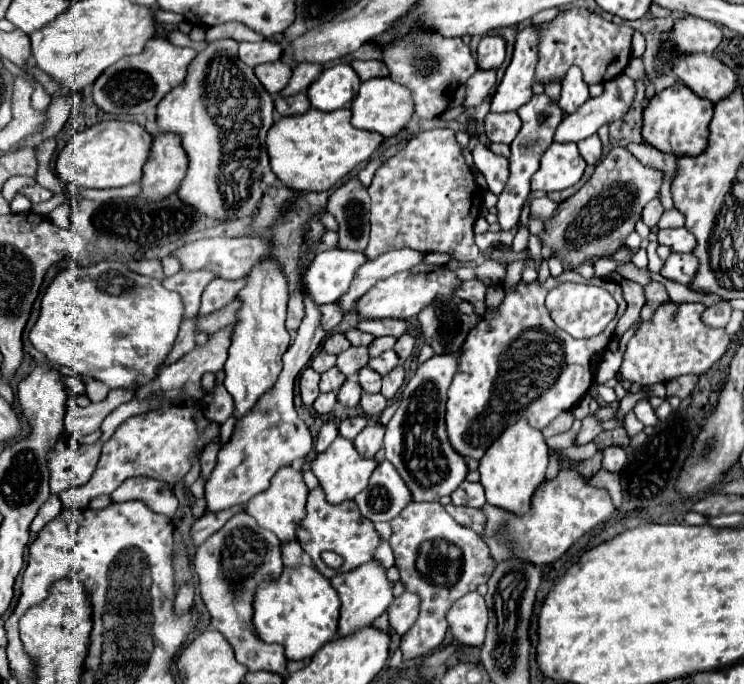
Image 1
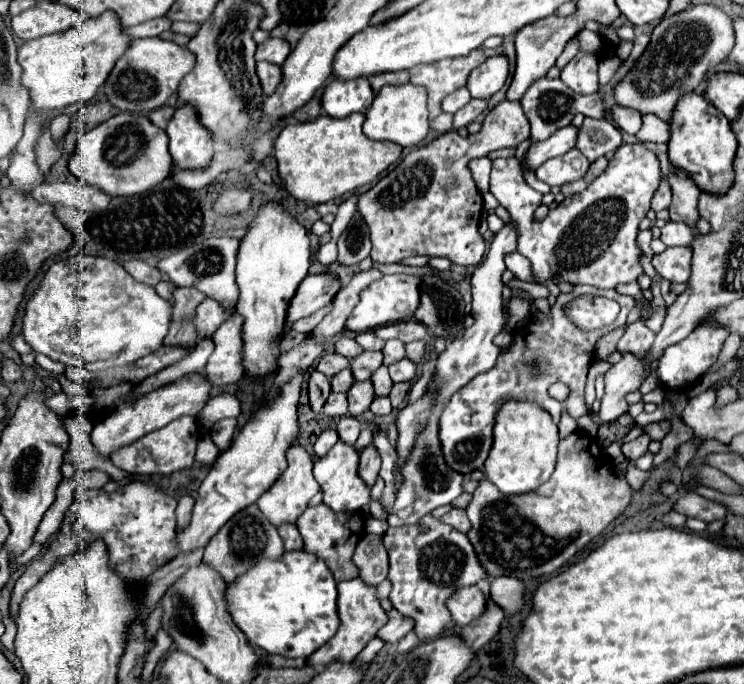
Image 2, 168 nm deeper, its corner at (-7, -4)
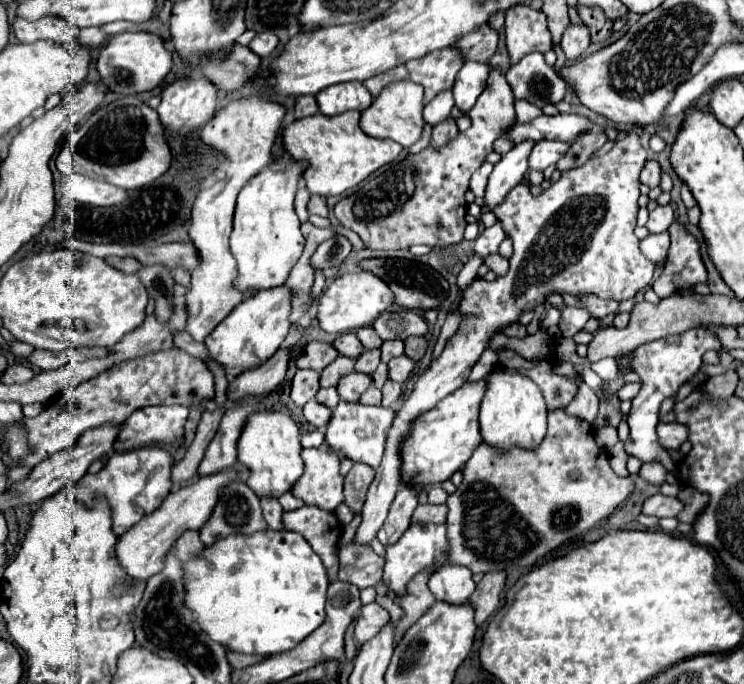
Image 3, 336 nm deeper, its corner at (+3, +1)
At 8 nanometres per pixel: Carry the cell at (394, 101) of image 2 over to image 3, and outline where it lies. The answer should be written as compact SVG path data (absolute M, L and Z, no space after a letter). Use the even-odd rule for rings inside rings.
M410 79L390 83L382 89L382 93L372 101L372 105L362 113L360 117L360 129L370 137L384 137L400 143L402 147L410 147L422 137L424 131L424 119L422 119L422 103L424 91L418 83L412 83Z

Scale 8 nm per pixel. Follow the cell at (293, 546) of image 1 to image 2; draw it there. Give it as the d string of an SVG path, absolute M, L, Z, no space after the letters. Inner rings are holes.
M284 524L278 528L278 534L280 538L284 540L284 548L288 552L294 552L294 550L302 550L304 548L304 542L302 542L302 536L298 532L298 528L294 524Z

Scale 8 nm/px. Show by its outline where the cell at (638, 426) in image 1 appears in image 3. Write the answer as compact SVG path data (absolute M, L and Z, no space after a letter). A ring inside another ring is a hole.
M618 441L618 443L608 451L608 459L610 459L610 465L612 465L612 469L614 469L616 475L620 475L620 477L628 477L628 475L630 475L628 469L626 469L628 455L626 455L626 451L624 451L624 443L622 443L622 441Z

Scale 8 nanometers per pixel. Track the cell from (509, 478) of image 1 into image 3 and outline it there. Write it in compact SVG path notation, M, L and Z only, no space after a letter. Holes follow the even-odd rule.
M522 373L486 375L486 393L480 405L480 433L496 449L522 447L534 449L546 435L546 401L536 383Z

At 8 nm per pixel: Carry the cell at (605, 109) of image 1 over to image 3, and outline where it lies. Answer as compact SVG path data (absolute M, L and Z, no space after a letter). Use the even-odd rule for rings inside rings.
M524 141L506 155L502 155L500 163L494 165L494 171L490 173L484 191L484 207L488 211L498 207L502 199L506 199L506 195L512 191L512 187L516 187L522 181L528 169L528 155L532 147L534 147L532 141Z

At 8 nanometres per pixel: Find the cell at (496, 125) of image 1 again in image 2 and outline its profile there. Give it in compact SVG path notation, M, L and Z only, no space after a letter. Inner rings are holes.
M504 100L494 110L490 110L478 134L462 138L456 130L450 130L430 140L422 148L416 148L410 154L406 154L406 158L402 158L402 162L398 162L394 170L390 170L358 200L358 210L370 228L370 238L372 238L370 258L380 264L394 264L394 262L402 262L408 256L424 254L424 256L444 256L460 266L478 266L480 260L484 258L484 238L478 232L484 200L468 172L468 162L472 158L486 156L490 150L516 148L528 136L530 136L530 124L520 104Z

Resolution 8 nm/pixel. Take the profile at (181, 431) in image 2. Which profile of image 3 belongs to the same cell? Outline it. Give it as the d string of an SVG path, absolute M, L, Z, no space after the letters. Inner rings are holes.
M181 405L138 409L122 423L114 451L120 453L144 445L172 445L184 437L188 414L188 409Z

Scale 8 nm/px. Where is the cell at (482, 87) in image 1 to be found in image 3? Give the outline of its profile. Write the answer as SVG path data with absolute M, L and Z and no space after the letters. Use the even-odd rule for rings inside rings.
M446 119L444 123L438 123L434 129L432 129L432 135L430 135L430 147L442 147L446 145L448 141L456 139L458 135L458 127L454 123L454 119Z

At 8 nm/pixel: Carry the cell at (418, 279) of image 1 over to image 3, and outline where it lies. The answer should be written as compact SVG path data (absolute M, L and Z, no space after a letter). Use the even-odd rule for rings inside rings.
M370 271L344 273L334 277L334 281L324 289L318 301L318 323L326 333L350 333L360 327L370 327L380 313L392 307L392 303L394 293L382 279L372 275Z

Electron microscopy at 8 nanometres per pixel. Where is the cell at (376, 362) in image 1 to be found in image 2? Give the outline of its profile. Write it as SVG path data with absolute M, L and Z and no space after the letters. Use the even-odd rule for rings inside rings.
M404 358L404 360L400 360L400 362L392 364L392 366L388 366L388 370L390 370L390 378L394 382L404 382L404 380L410 382L416 376L416 364L410 362L408 358Z

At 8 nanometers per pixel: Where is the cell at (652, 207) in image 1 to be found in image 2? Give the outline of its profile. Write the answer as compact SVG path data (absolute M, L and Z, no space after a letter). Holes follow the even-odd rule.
M662 180L660 188L656 190L656 194L652 198L652 210L660 212L660 210L666 210L668 206L670 206L670 186L666 184L666 180Z

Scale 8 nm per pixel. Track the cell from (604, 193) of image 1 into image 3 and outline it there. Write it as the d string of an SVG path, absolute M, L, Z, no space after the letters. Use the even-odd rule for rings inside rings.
M626 135L622 141L618 141L604 157L592 159L584 163L582 167L568 169L560 175L556 183L552 183L546 191L542 191L538 197L532 195L528 185L514 187L504 203L494 209L496 217L502 221L502 229L510 235L514 243L514 253L510 257L510 269L504 277L496 277L494 281L486 281L476 277L466 291L462 293L462 299L458 303L458 313L462 315L462 321L458 325L458 331L448 339L442 355L432 361L432 365L418 377L414 391L408 399L404 399L402 407L396 413L396 419L392 423L392 429L388 431L386 451L382 457L380 467L376 469L376 477L368 489L368 497L362 509L362 523L354 535L354 543L358 545L370 545L376 533L380 531L382 523L386 521L388 509L394 501L396 489L400 487L400 443L410 433L412 421L422 415L424 411L430 411L440 399L454 393L464 385L468 379L474 363L480 359L480 355L488 349L490 339L502 331L508 325L518 323L520 315L526 311L534 311L536 305L546 303L546 297L552 293L568 293L568 295L596 295L600 299L614 299L614 301L626 301L634 299L650 281L654 273L654 263L646 259L640 253L638 237L634 235L636 227L636 215L638 215L638 197L640 197L640 169L646 163L646 151L642 149L636 135Z

